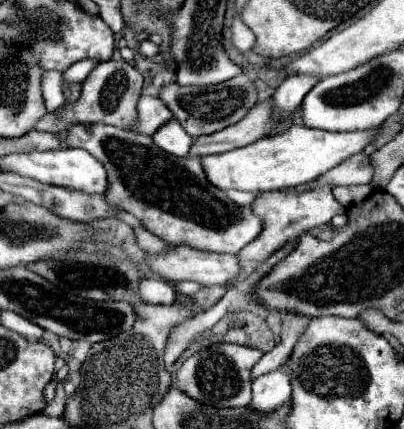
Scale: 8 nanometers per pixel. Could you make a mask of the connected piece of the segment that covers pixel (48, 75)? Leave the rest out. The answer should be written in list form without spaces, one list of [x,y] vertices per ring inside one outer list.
[[[44,72],[42,74],[42,94],[46,100],[48,112],[54,112],[56,108],[60,108],[64,104],[64,94],[62,94],[60,82],[62,82],[60,72]]]

